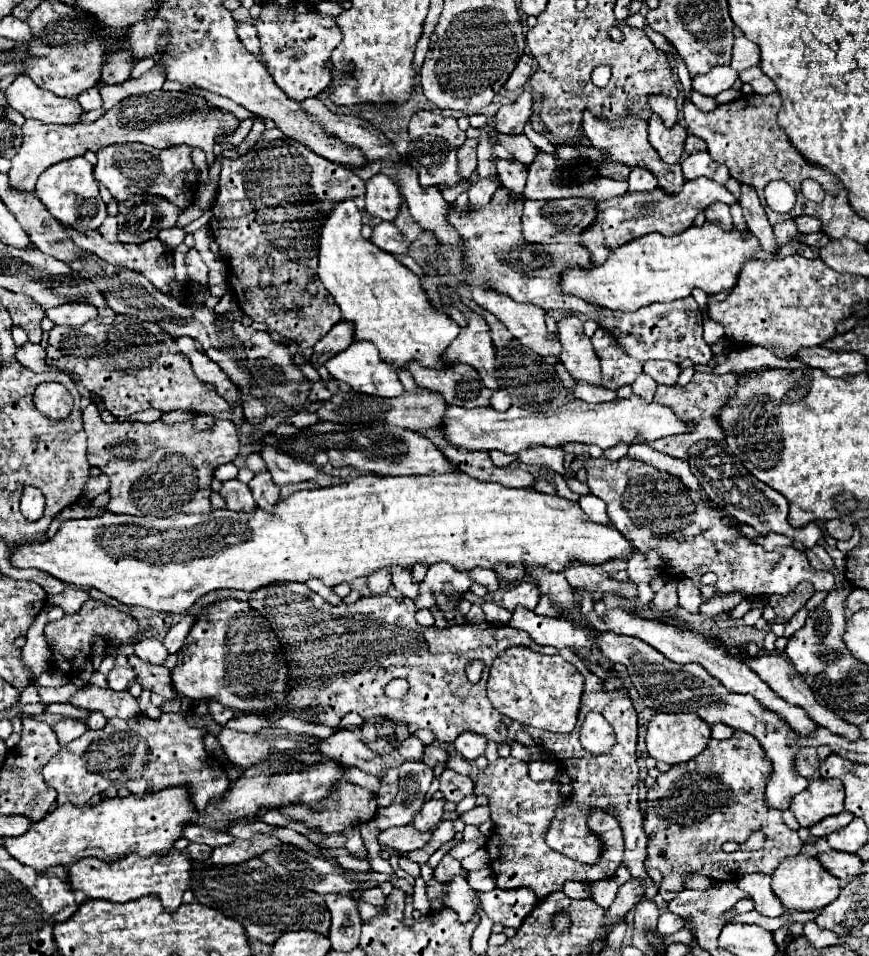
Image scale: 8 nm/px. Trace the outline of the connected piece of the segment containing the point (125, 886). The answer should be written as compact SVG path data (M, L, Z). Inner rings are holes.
M171 850L167 856L147 856L141 858L137 854L129 854L115 862L103 862L99 858L83 858L69 868L71 886L75 890L85 892L89 898L103 898L109 902L129 902L147 894L155 894L161 898L169 912L175 912L181 906L183 892L191 884L191 856L181 850Z

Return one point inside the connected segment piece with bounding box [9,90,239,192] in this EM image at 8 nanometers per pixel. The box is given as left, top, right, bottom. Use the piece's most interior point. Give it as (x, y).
(161, 119)

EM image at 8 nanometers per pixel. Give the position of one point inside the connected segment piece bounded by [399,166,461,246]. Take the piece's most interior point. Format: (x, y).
(426, 205)

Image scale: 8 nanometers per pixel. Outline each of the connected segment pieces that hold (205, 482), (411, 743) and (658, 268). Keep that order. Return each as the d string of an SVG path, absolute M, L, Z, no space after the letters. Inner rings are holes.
M89 404L83 410L83 424L89 436L87 440L87 460L91 466L97 466L103 474L109 476L109 504L107 510L115 514L133 514L133 516L161 516L167 518L177 512L193 514L193 512L211 512L211 482L215 476L215 468L227 462L233 462L239 454L239 436L235 424L225 418L217 418L209 428L197 430L193 422L181 424L165 424L161 420L150 424L126 421L107 424L101 420L95 404Z
M391 732L391 734L387 736L387 740L389 740L389 744L391 744L403 758L407 758L407 760L421 760L423 750L425 750L425 744L423 744L419 738L415 738L413 734L411 734L409 738L405 738L403 742L391 740L391 738L397 738L395 732Z
M719 224L691 226L675 236L647 234L621 248L611 250L605 264L591 268L567 268L561 272L561 292L583 298L585 302L621 312L635 312L653 302L673 302L691 296L695 288L707 294L733 288L747 258L759 252L759 240L737 230L723 230Z

